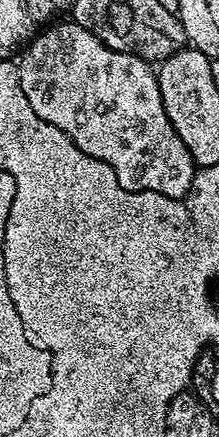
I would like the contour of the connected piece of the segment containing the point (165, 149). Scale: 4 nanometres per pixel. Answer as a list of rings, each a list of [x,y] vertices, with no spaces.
[[[64,19],[60,25],[54,25],[44,28],[22,50],[17,61],[17,88],[25,91],[29,107],[33,107],[45,123],[53,123],[53,127],[69,135],[85,155],[109,163],[113,175],[117,175],[117,183],[121,183],[125,191],[153,191],[166,197],[186,198],[194,186],[197,166],[165,113],[156,70],[137,55],[105,47],[97,35],[85,31],[76,21]]]

